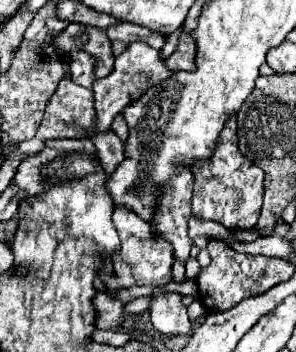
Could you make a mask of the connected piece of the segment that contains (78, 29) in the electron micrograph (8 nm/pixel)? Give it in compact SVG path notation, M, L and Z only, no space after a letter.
M69 24L63 32L59 32L53 40L59 50L71 50L71 44L77 44L79 50L89 52L97 58L95 76L103 78L113 68L113 54L111 54L111 40L101 28L91 28L85 24Z

